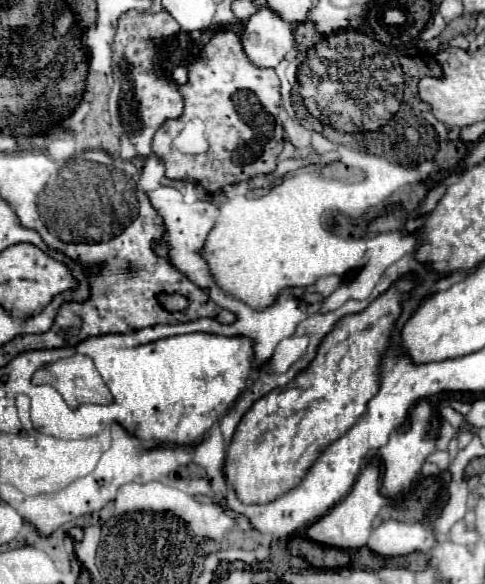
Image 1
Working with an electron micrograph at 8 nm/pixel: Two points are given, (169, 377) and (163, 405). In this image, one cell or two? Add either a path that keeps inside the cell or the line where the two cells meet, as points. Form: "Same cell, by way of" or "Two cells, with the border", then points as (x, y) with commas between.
Same cell, by way of (156, 387)

